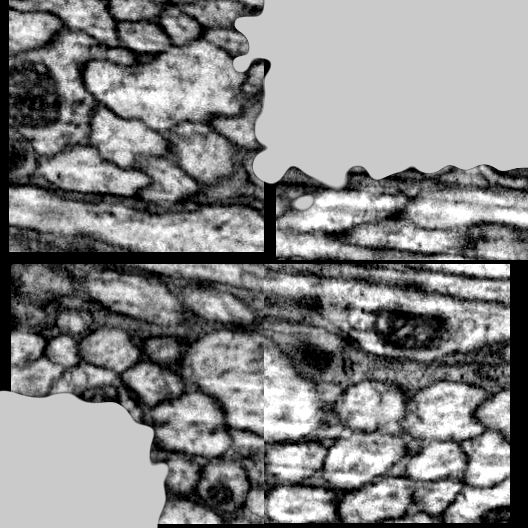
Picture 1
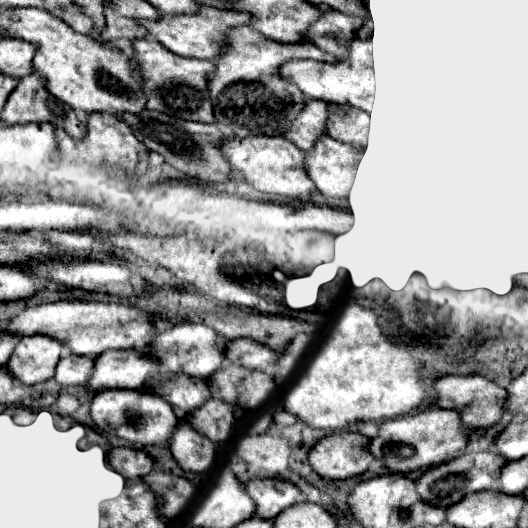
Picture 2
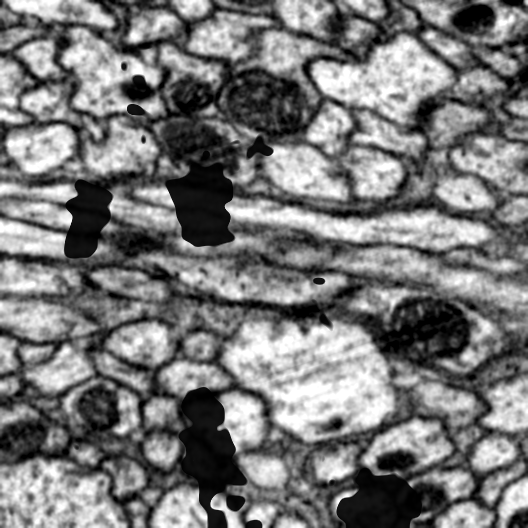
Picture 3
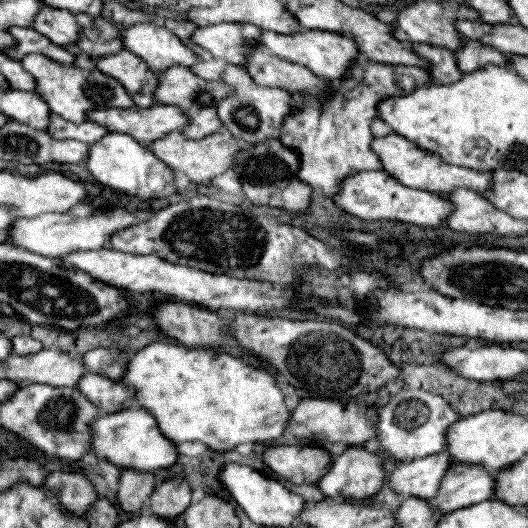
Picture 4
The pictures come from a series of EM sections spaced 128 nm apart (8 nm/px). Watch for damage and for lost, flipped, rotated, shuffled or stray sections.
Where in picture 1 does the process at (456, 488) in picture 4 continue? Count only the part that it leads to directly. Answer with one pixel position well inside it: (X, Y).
(490, 457)

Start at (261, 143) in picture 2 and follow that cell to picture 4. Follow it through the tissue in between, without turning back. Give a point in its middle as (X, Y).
(373, 196)

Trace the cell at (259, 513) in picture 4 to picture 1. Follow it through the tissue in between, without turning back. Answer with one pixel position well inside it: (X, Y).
(297, 505)

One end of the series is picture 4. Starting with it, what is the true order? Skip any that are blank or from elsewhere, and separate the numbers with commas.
4, 1, 3, 2

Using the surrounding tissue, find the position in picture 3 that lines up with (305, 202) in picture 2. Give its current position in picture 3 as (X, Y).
(307, 198)

